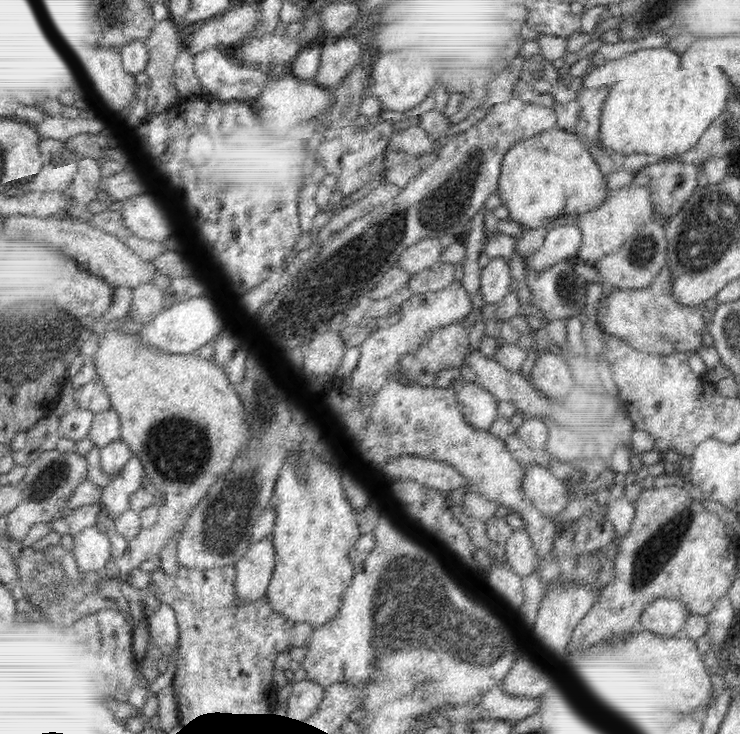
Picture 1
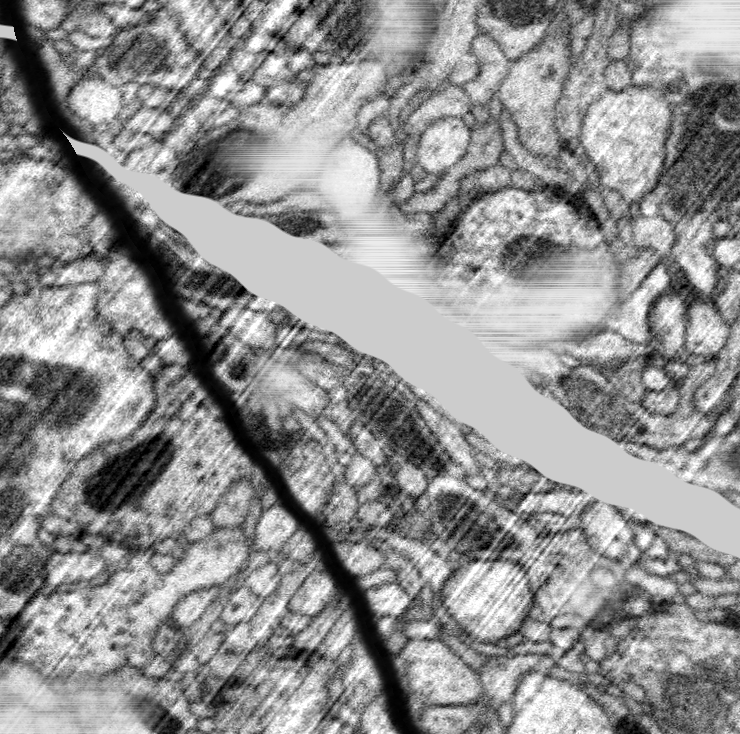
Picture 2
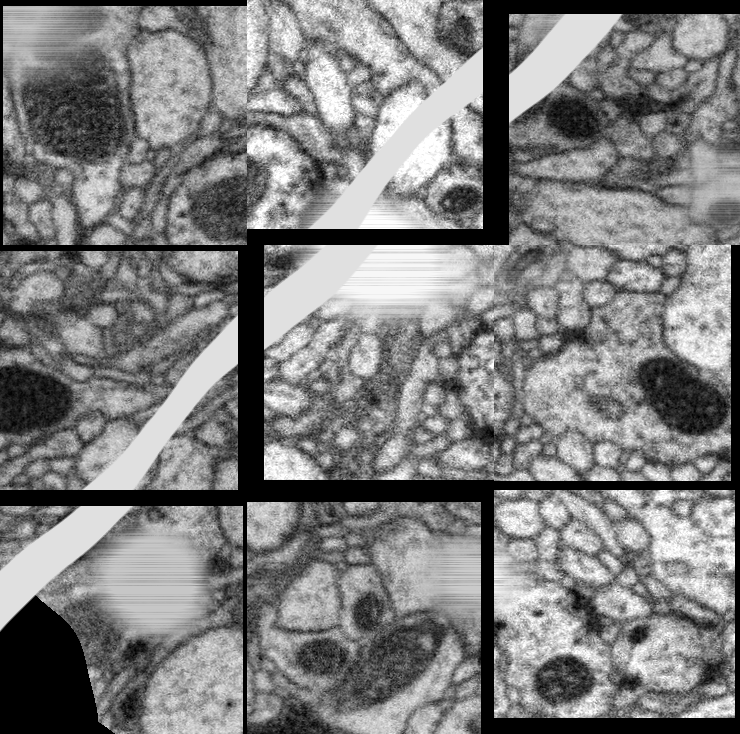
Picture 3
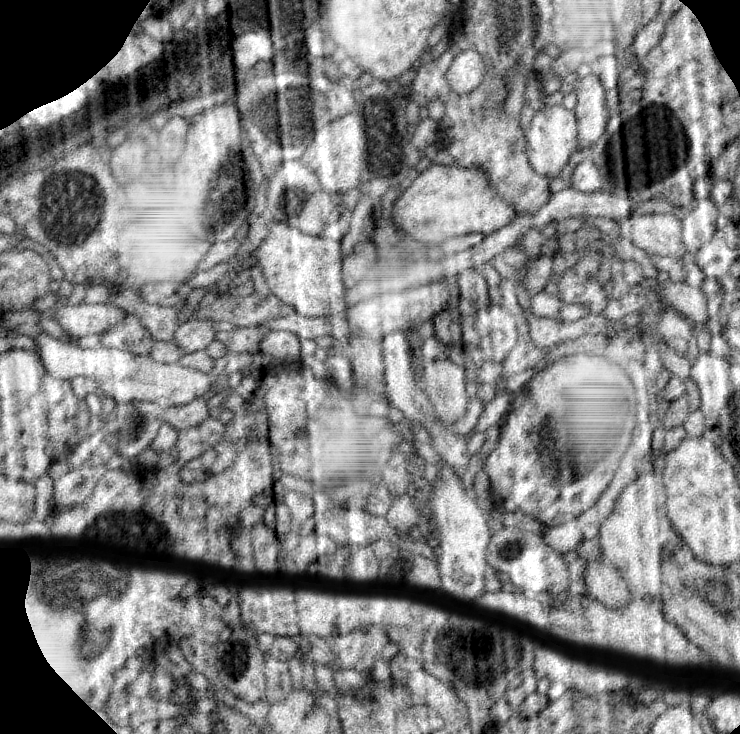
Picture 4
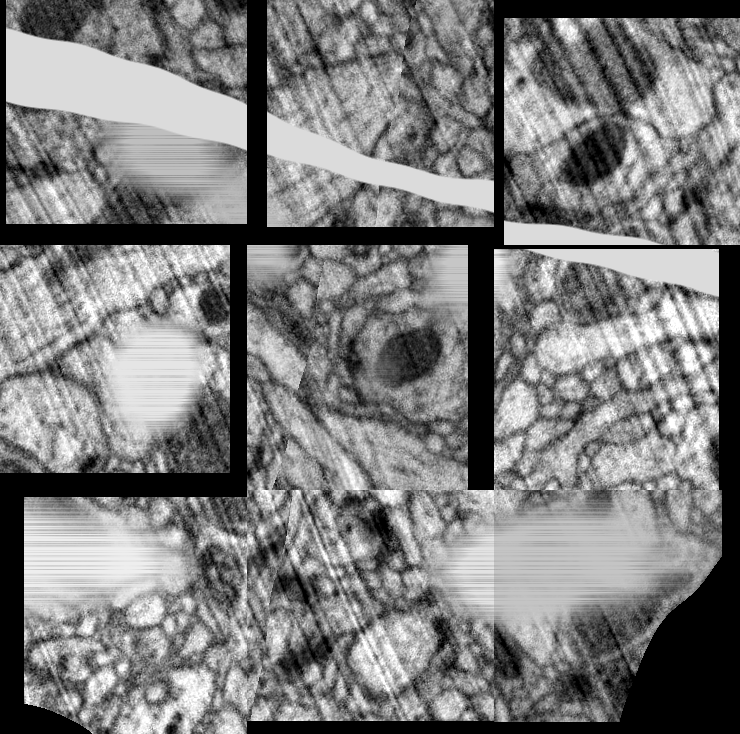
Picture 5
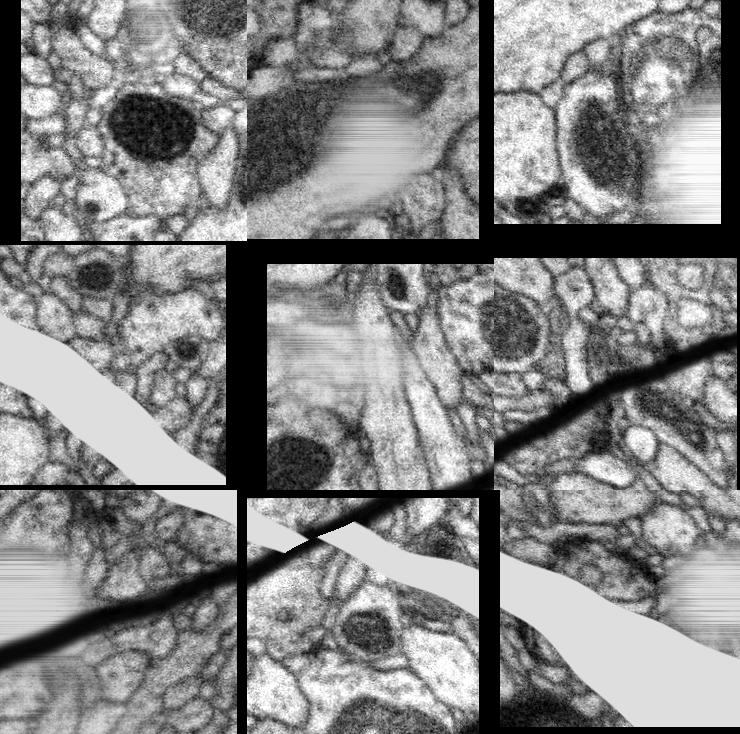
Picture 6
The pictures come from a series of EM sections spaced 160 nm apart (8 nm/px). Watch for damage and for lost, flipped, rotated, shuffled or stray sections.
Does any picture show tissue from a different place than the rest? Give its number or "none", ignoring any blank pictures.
none

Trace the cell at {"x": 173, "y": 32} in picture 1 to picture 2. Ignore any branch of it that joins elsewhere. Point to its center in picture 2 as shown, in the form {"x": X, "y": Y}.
{"x": 656, "y": 232}

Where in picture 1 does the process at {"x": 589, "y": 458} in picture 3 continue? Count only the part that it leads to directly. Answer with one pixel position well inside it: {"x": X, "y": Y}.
{"x": 433, "y": 473}

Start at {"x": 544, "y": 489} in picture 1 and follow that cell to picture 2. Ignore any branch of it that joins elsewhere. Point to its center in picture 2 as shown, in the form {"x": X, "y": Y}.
{"x": 189, "y": 609}

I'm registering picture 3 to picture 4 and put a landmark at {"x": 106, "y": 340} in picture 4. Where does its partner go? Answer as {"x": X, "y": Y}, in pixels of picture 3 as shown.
{"x": 608, "y": 561}

